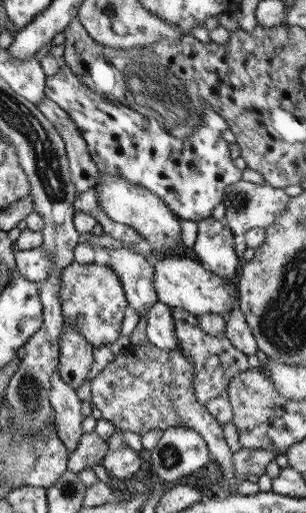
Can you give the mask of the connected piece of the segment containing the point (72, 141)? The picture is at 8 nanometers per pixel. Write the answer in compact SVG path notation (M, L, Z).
M45 95L34 105L56 128L58 135L64 142L68 167L71 173L71 184L76 194L81 194L81 192L87 192L89 188L94 188L99 172L89 156L86 142L81 138L69 115Z

